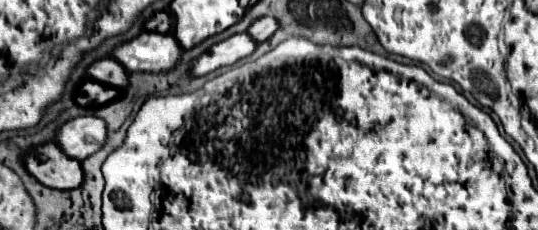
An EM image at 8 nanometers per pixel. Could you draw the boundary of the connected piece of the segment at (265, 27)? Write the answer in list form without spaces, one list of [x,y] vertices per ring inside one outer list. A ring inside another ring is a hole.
[[[261,17],[261,19],[253,21],[247,31],[249,31],[251,37],[255,37],[257,43],[261,43],[261,41],[265,41],[267,37],[271,37],[275,29],[277,29],[277,21],[275,21],[273,17]]]

